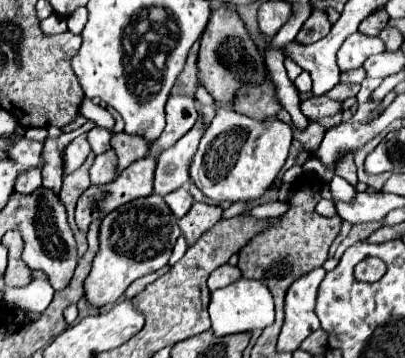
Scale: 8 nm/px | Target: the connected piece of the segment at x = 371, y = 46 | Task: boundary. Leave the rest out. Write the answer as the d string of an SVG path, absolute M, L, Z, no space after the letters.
M356 31L338 49L336 53L338 67L340 71L350 71L354 67L360 67L370 55L376 55L382 51L384 51L384 43L380 41L380 37L368 37Z

